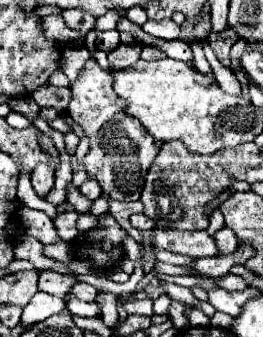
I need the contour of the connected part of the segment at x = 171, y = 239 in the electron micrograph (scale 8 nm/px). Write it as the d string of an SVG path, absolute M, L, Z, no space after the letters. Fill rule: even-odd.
M153 229L153 245L171 253L187 257L213 257L217 255L215 239L205 231L179 231L179 229Z

